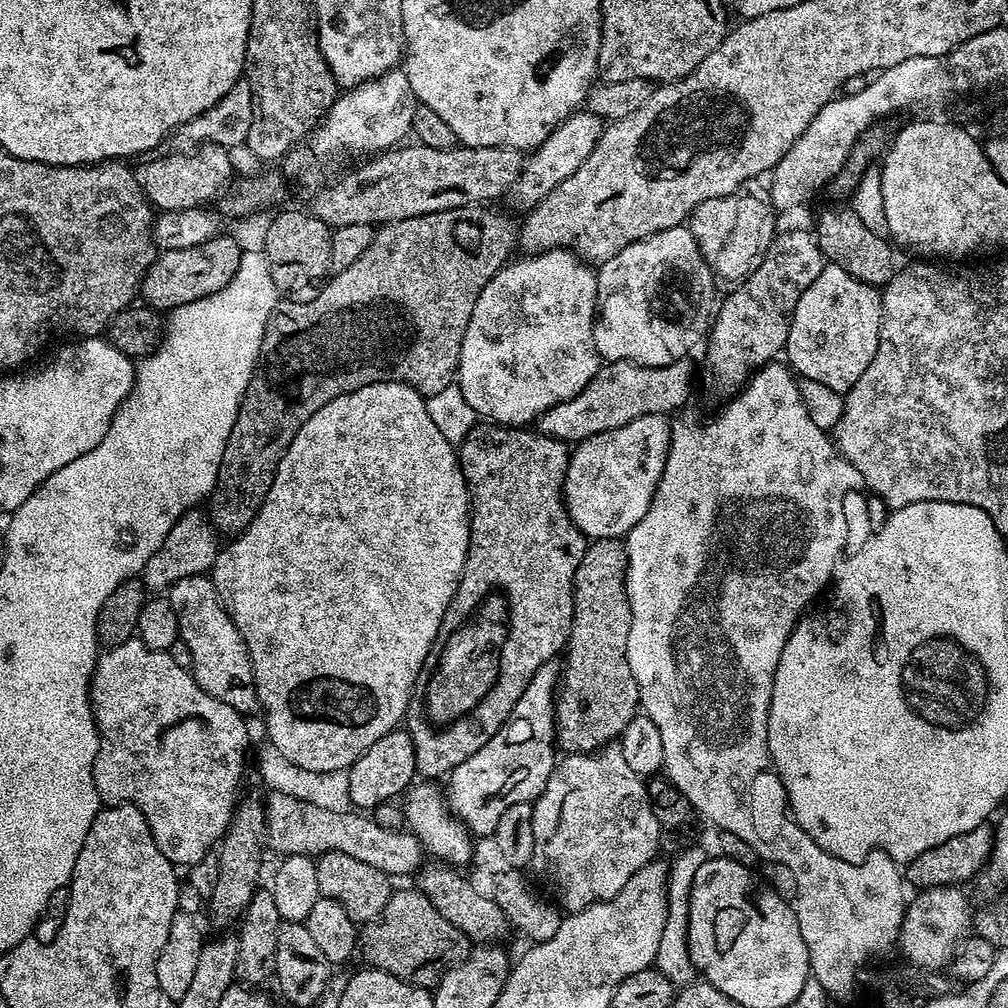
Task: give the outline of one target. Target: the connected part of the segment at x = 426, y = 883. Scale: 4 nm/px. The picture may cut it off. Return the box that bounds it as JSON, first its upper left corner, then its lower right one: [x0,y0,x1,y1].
[418,862,510,944]

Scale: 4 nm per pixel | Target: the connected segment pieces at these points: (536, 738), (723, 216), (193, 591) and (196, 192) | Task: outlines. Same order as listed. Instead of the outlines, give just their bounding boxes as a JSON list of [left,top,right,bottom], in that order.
[[447,662,562,837],[686,179,778,286],[166,575,260,714],[138,143,234,212]]

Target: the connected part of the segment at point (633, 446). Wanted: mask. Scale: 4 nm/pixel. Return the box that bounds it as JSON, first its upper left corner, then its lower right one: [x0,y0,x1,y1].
[564,412,672,541]

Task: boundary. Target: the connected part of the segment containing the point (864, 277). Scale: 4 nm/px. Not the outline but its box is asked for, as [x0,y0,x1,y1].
[814,207,898,289]

